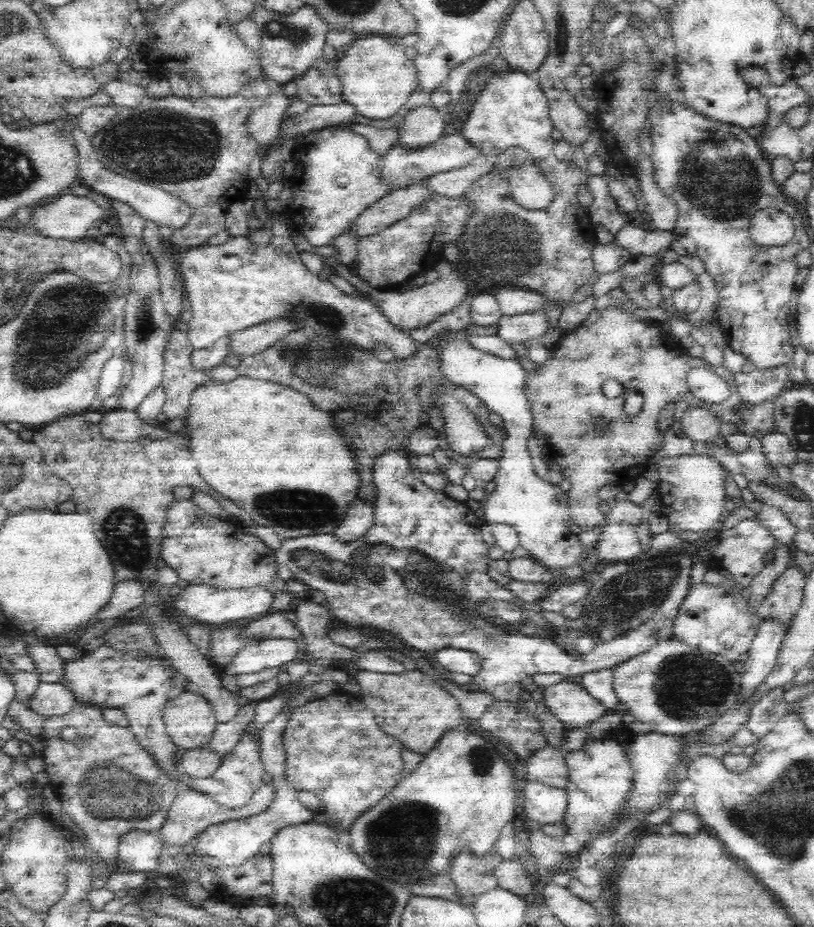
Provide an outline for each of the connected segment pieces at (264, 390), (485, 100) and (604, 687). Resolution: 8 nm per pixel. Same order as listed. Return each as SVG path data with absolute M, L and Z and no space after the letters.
M238 375L234 380L227 383L210 381L208 384L196 388L192 392L190 404L185 414L185 434L189 440L190 452L196 458L198 472L204 478L204 482L212 490L216 490L220 496L232 500L238 508L242 508L244 512L248 512L254 522L257 522L260 526L273 528L274 532L281 539L286 540L288 538L333 532L342 522L350 503L358 498L357 494L360 486L357 464L353 450L350 448L349 440L344 438L344 435L337 429L332 413L316 410L316 403L312 402L312 399L308 397L304 398L304 396L306 395L277 382Z
M509 69L505 73L496 71L488 78L486 86L475 98L466 122L460 128L459 134L472 147L478 149L482 155L491 158L497 158L509 149L520 148L524 149L534 161L542 161L553 154L554 145L557 143L551 136L554 129L549 118L548 97L544 95L544 91L540 88L537 77L527 75L524 71L516 69Z
M603 669L575 678L592 698L604 706L607 713L611 713L609 711L616 708L623 709L613 689L613 674L612 669Z

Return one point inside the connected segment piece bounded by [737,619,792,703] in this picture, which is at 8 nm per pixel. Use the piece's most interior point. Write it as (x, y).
(763, 654)

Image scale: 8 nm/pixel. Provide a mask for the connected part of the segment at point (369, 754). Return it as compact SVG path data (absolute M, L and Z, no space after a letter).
M341 689L336 690L334 694L328 695L326 698L316 699L314 702L308 702L304 706L295 708L286 722L286 727L283 735L284 750L285 750L285 779L287 783L295 788L297 791L306 790L322 799L324 803L324 810L322 812L328 814L334 818L333 823L328 824L336 833L342 835L348 832L348 829L352 826L352 823L361 815L364 814L369 808L376 806L380 800L382 800L401 780L404 778L403 762L401 759L401 752L403 751L402 743L398 740L384 734L382 730L377 726L375 721L375 714L372 714L368 707L360 702L360 699L350 693L343 692Z

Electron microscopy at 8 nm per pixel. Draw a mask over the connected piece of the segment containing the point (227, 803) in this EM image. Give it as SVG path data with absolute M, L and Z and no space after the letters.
M244 734L240 738L240 742L232 749L232 752L225 754L222 757L220 766L216 772L208 778L190 778L188 774L184 773L182 768L181 756L184 754L184 749L178 749L175 752L177 758L177 771L179 772L178 782L185 784L192 790L203 792L210 798L213 798L220 806L225 806L228 809L238 809L246 806L251 800L253 794L259 789L263 783L262 776L265 774L264 763L260 758L260 736L250 736Z

